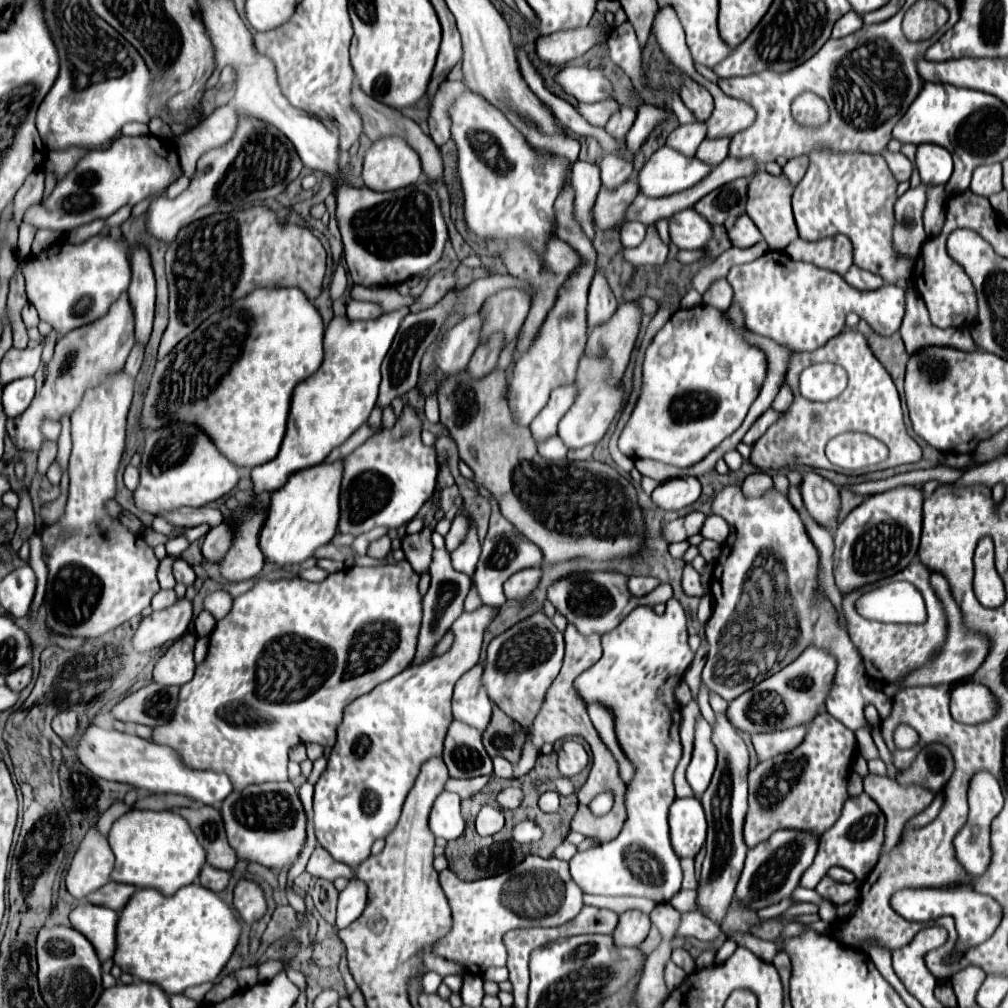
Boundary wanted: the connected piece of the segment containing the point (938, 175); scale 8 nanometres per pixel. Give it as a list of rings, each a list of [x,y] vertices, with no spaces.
[[[918,145],[916,167],[924,185],[944,185],[952,175],[952,155],[940,145]]]

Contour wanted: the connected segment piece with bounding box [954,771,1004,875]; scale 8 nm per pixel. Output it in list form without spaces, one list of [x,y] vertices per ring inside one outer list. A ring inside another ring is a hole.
[[[978,771],[978,775],[974,775],[970,779],[970,787],[968,787],[968,805],[970,805],[970,817],[966,827],[958,833],[954,845],[956,845],[956,855],[960,859],[960,863],[964,865],[966,871],[970,871],[972,875],[980,875],[986,871],[988,863],[990,863],[990,823],[992,819],[1000,813],[1002,805],[1004,805],[1004,797],[1000,791],[998,781],[994,779],[994,775],[990,775],[988,771]]]

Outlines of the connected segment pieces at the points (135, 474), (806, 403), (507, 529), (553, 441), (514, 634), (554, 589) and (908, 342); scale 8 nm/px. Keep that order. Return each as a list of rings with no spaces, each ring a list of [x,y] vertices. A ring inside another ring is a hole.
[[[128,465],[126,471],[124,471],[124,485],[126,485],[130,491],[134,491],[134,489],[138,487],[138,479],[140,479],[140,471],[138,471],[138,467]]]
[[[844,331],[844,333],[836,335],[834,339],[830,339],[824,347],[816,349],[814,353],[794,353],[788,363],[786,383],[794,391],[794,403],[786,411],[786,415],[778,423],[774,423],[766,431],[766,435],[762,435],[762,439],[758,439],[758,443],[752,445],[750,463],[756,465],[758,469],[778,471],[778,469],[786,469],[786,467],[792,469],[798,465],[806,465],[806,467],[814,467],[814,469],[830,469],[830,471],[844,473],[844,475],[860,473],[860,471],[842,471],[840,467],[834,467],[828,461],[828,457],[824,455],[826,443],[832,437],[836,437],[840,433],[848,433],[848,431],[872,435],[888,447],[888,459],[878,465],[880,469],[906,465],[906,463],[918,463],[922,459],[920,445],[906,431],[896,385],[890,379],[890,375],[886,373],[886,369],[882,367],[882,363],[872,355],[864,335],[860,335],[856,331]],[[822,361],[842,363],[842,367],[848,371],[848,387],[840,397],[836,397],[828,403],[814,403],[814,401],[802,397],[800,393],[796,393],[796,381],[806,367],[810,367],[812,363],[822,363]],[[814,413],[820,415],[818,423],[814,423]]]
[[[478,487],[478,489],[480,489],[480,493],[482,493],[484,497],[488,497],[490,503],[492,503],[492,517],[490,517],[488,535],[486,535],[486,539],[484,539],[484,543],[482,543],[482,555],[480,555],[480,561],[478,561],[478,569],[476,569],[476,573],[474,573],[472,579],[474,579],[474,585],[476,585],[478,595],[480,595],[480,599],[482,599],[484,605],[502,607],[502,605],[506,603],[506,597],[504,597],[504,593],[502,593],[504,581],[506,581],[510,575],[514,575],[516,571],[530,569],[530,567],[542,567],[544,555],[542,555],[542,551],[540,551],[534,543],[530,543],[520,531],[516,531],[514,525],[510,525],[510,523],[500,515],[498,505],[496,505],[496,501],[492,499],[492,495],[490,495],[486,489],[482,489],[482,487]]]
[[[550,437],[548,441],[538,445],[538,453],[546,459],[564,459],[568,449],[564,447],[564,443],[560,441],[560,437]]]
[[[542,611],[516,623],[506,633],[494,637],[488,645],[482,683],[492,703],[496,703],[508,717],[520,723],[522,729],[526,731],[526,743],[522,749],[522,757],[514,767],[514,777],[526,775],[536,763],[538,749],[534,747],[534,743],[530,743],[530,727],[544,703],[544,695],[552,685],[552,679],[560,673],[562,659],[564,659],[564,637],[556,629],[552,619],[548,619]]]
[[[596,573],[596,575],[572,575],[554,583],[548,589],[548,599],[556,607],[560,615],[568,619],[582,635],[604,635],[610,633],[634,607],[654,607],[658,603],[666,603],[672,597],[672,587],[668,583],[658,585],[652,593],[634,597],[628,591],[628,577],[620,573]]]
[[[906,287],[906,315],[900,327],[906,351],[912,355],[918,347],[958,347],[960,351],[976,351],[976,343],[970,331],[938,329],[930,323],[928,309],[914,287]]]

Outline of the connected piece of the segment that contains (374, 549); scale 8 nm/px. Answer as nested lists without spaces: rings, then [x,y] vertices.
[[[384,535],[382,539],[376,539],[376,541],[372,541],[368,545],[368,553],[374,555],[374,557],[378,557],[378,559],[382,559],[388,551],[390,551],[390,537],[388,535]]]

